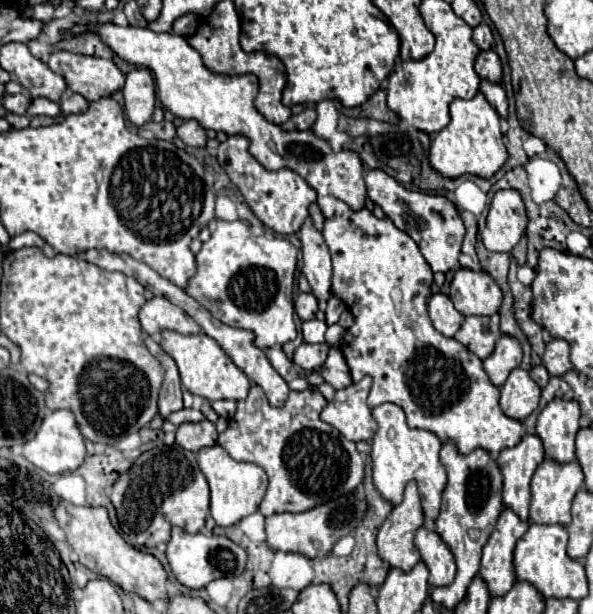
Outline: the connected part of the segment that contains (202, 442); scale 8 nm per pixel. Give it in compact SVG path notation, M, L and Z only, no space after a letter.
M209 420L195 424L181 424L177 430L177 444L191 452L199 452L201 448L215 446L217 444L215 424L211 424Z

